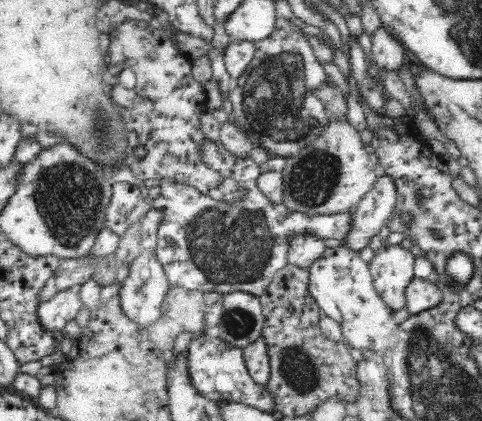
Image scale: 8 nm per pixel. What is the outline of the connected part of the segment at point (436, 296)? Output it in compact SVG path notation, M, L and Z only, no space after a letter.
M418 277L410 282L405 295L405 310L410 315L436 308L444 300L439 285Z

